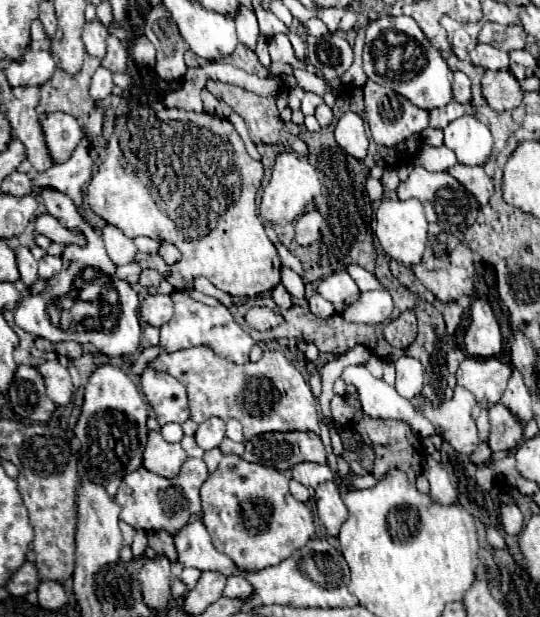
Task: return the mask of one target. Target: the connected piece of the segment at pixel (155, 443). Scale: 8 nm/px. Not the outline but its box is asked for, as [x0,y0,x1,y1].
[142,431,188,479]

